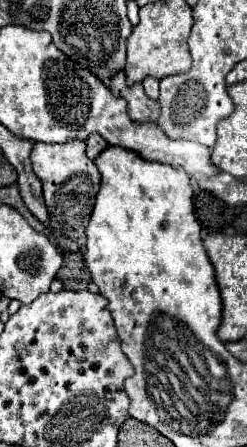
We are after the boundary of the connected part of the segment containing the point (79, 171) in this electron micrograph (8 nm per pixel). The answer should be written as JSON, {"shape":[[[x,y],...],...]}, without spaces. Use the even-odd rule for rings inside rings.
{"shape":[[[72,139],[62,145],[34,143],[30,155],[32,169],[38,175],[44,189],[44,201],[48,207],[52,233],[76,241],[82,251],[84,251],[84,235],[90,221],[90,213],[94,209],[94,197],[100,189],[100,171],[94,165],[94,161],[86,157],[84,149],[86,143],[80,139]]]}

